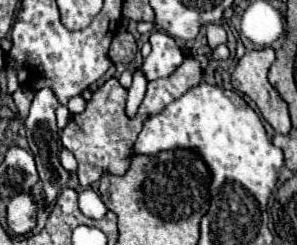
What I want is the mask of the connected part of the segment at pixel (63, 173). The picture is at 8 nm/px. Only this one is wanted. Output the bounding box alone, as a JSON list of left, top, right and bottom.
[26,89,68,207]

